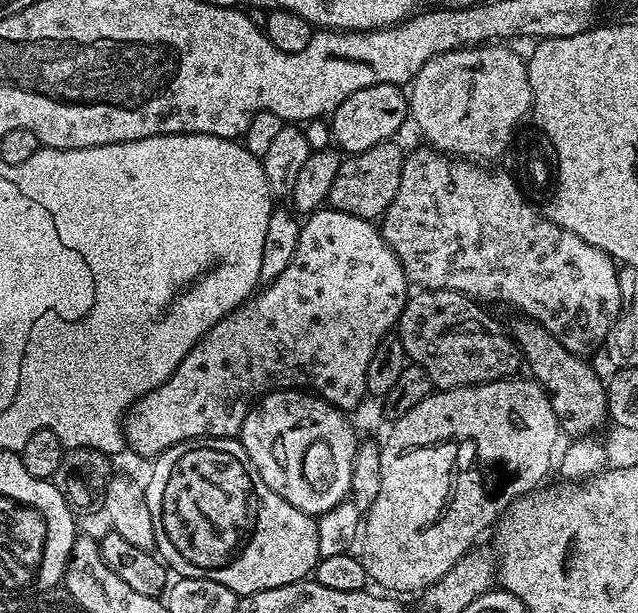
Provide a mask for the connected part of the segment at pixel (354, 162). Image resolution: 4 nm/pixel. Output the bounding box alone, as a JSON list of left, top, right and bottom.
[327,139,406,221]

